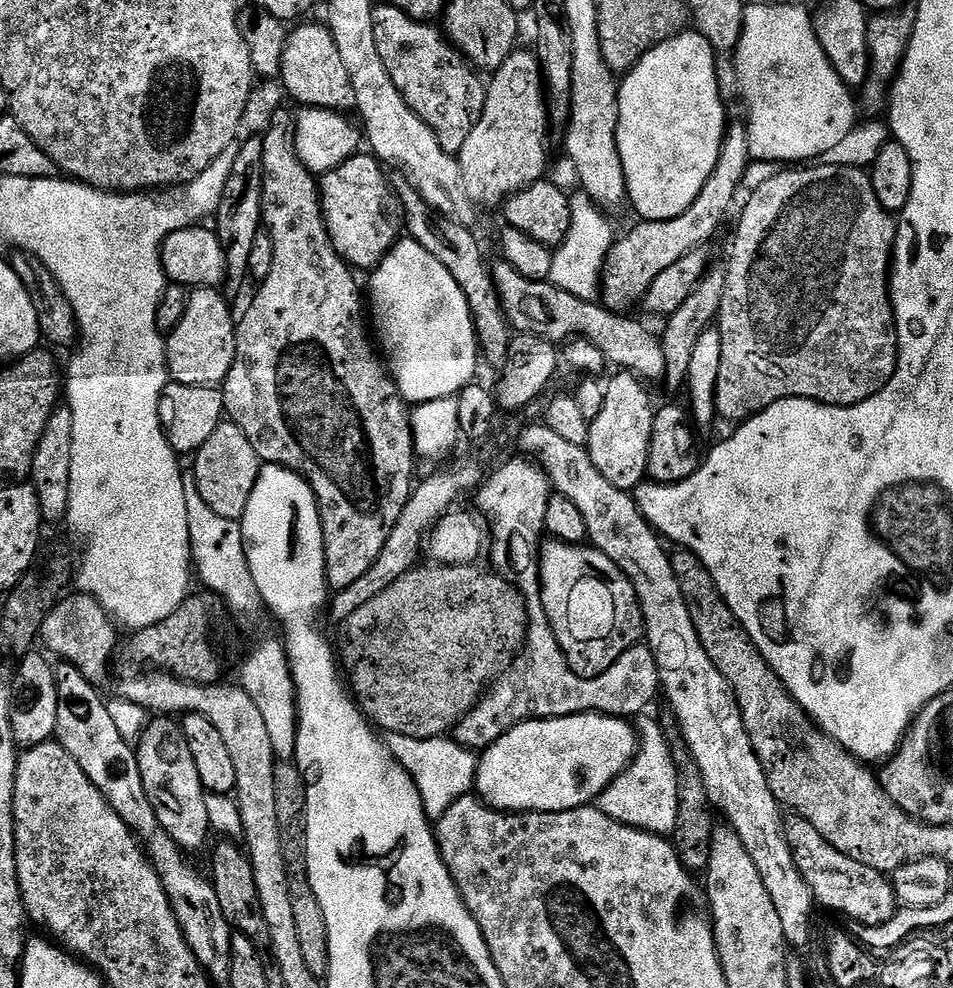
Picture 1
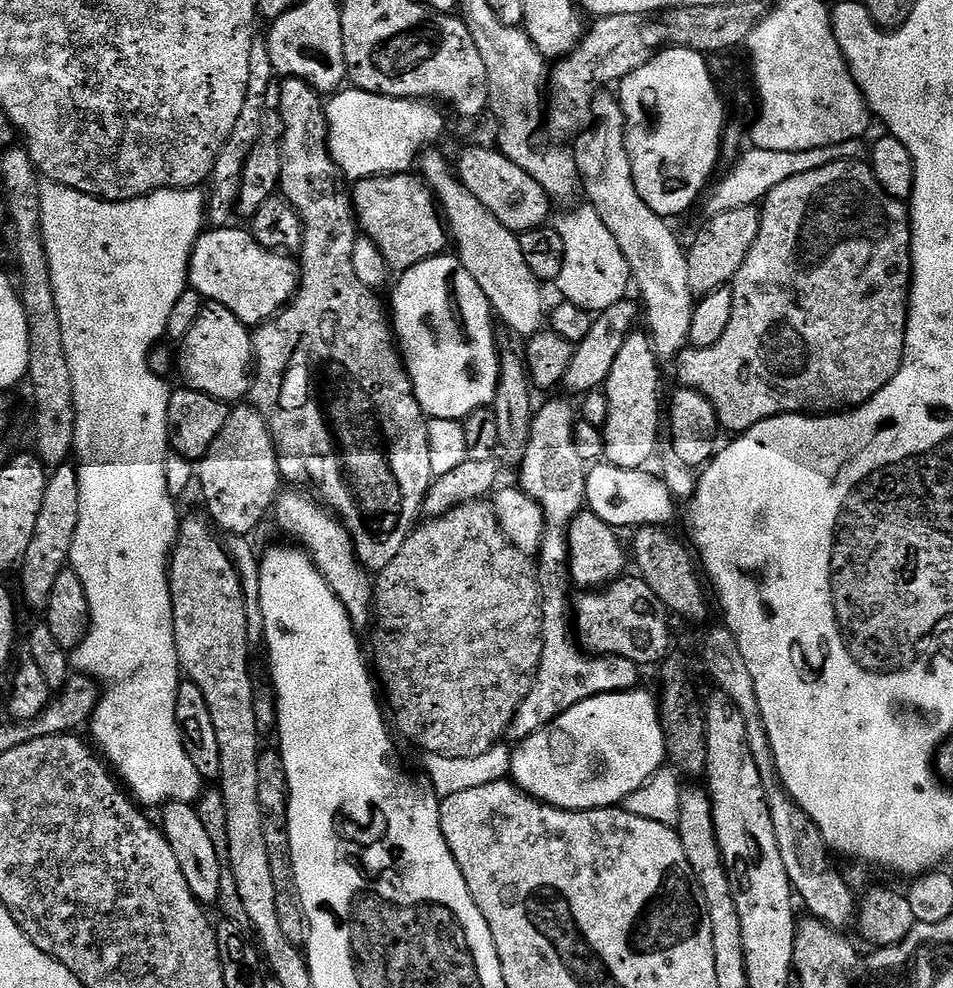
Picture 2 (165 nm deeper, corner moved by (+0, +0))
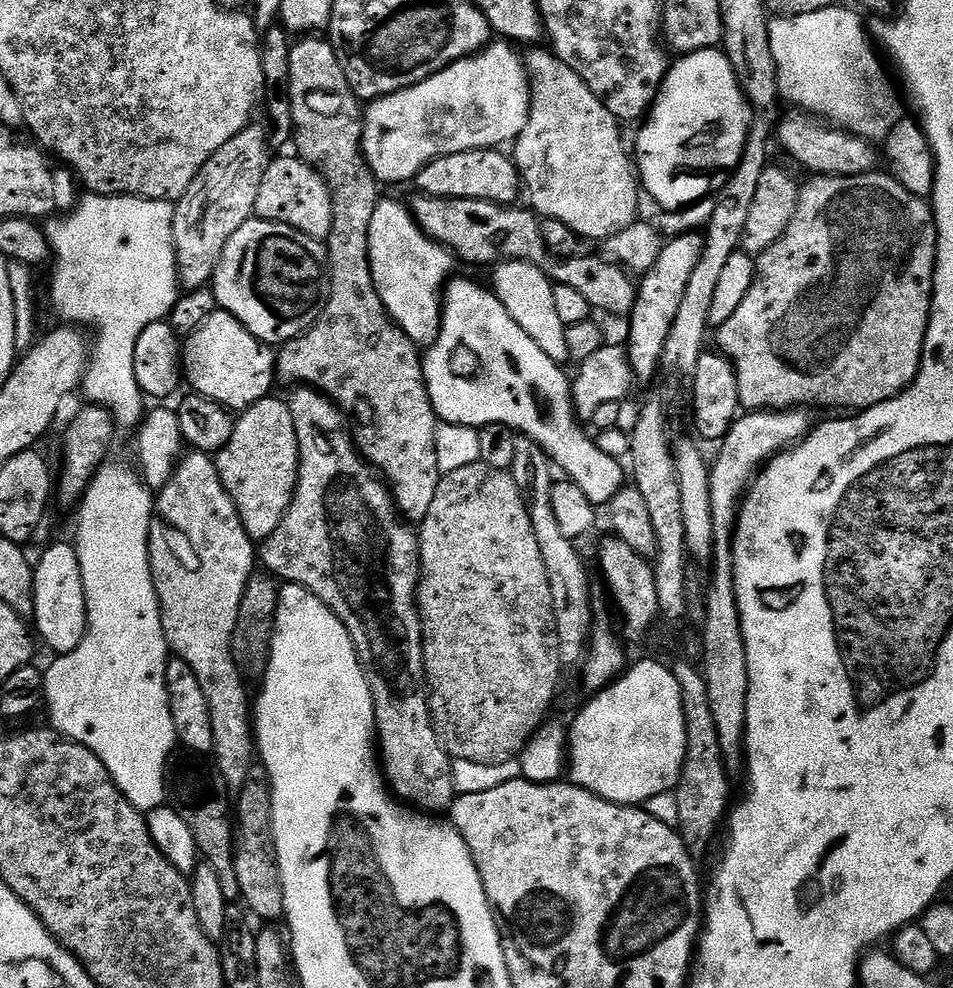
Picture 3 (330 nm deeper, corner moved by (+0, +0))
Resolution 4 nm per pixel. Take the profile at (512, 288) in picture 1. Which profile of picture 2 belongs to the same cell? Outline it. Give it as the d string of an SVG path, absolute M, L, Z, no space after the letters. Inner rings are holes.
M864 160L831 162L816 170L787 178L770 190L760 208L760 229L742 270L730 285L734 298L734 314L730 314L730 326L726 334L705 348L686 347L674 361L676 376L685 388L693 388L707 397L716 408L721 429L728 434L739 434L758 426L766 418L785 414L836 414L844 409L854 409L865 404L882 386L898 374L904 357L906 326L908 325L908 293L912 287L912 221L907 203L882 190L878 178L874 178L871 163Z

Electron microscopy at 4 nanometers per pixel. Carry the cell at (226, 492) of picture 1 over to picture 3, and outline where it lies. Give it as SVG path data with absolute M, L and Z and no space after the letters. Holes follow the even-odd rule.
M275 395L263 396L249 408L243 409L235 417L230 442L220 452L215 453L216 469L222 478L222 486L230 494L234 506L240 515L242 526L247 530L253 542L263 542L278 530L286 510L290 506L292 496L296 493L296 479L300 469L300 451L298 450L298 434L294 434L294 418L290 414L287 403L283 399L275 400Z

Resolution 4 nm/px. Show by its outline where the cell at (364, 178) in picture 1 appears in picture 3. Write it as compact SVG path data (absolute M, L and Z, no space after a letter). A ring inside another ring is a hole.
M416 194L410 203L416 225L431 240L444 245L459 259L461 256L466 263L494 266L505 260L529 260L545 269L556 284L578 290L578 294L582 294L582 298L586 298L586 302L590 302L597 313L609 312L612 316L631 317L638 284L621 265L603 255L577 254L569 260L554 259L546 250L546 242L542 242L541 217L527 207L520 207L495 204L489 200L447 200L423 194Z

